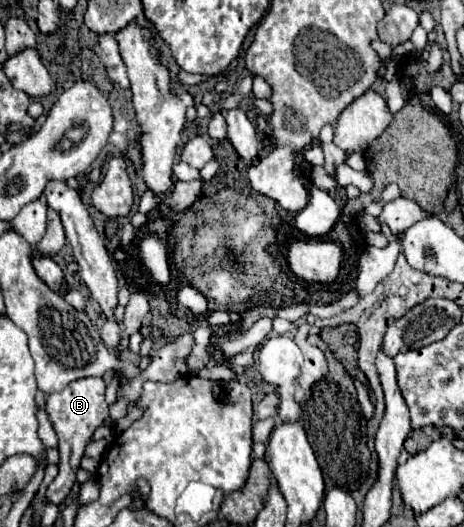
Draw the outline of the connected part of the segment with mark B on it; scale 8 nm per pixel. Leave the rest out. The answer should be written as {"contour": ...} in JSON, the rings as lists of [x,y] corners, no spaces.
{"contour":[[[95,377],[73,381],[63,391],[51,393],[47,397],[45,405],[47,405],[47,413],[53,421],[55,433],[59,437],[59,457],[61,459],[59,459],[59,475],[49,485],[43,503],[45,505],[49,505],[49,503],[59,505],[65,501],[65,497],[71,493],[71,489],[75,485],[75,473],[77,473],[79,461],[85,453],[85,445],[91,441],[95,429],[101,427],[105,423],[105,419],[109,417],[109,405],[105,401],[105,381],[95,379]]]}

